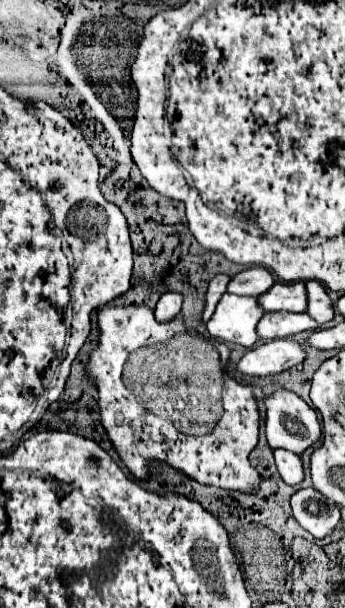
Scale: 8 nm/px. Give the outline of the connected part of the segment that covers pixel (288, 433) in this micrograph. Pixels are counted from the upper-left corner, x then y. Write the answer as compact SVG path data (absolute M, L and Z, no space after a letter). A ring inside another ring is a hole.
M278 387L278 389L274 389L272 393L268 393L264 397L264 405L266 405L264 429L266 429L268 445L272 449L284 447L284 449L288 449L288 451L292 451L296 455L302 455L306 447L310 447L314 441L318 441L318 437L320 437L320 421L318 421L318 415L294 391L284 389L284 387Z

